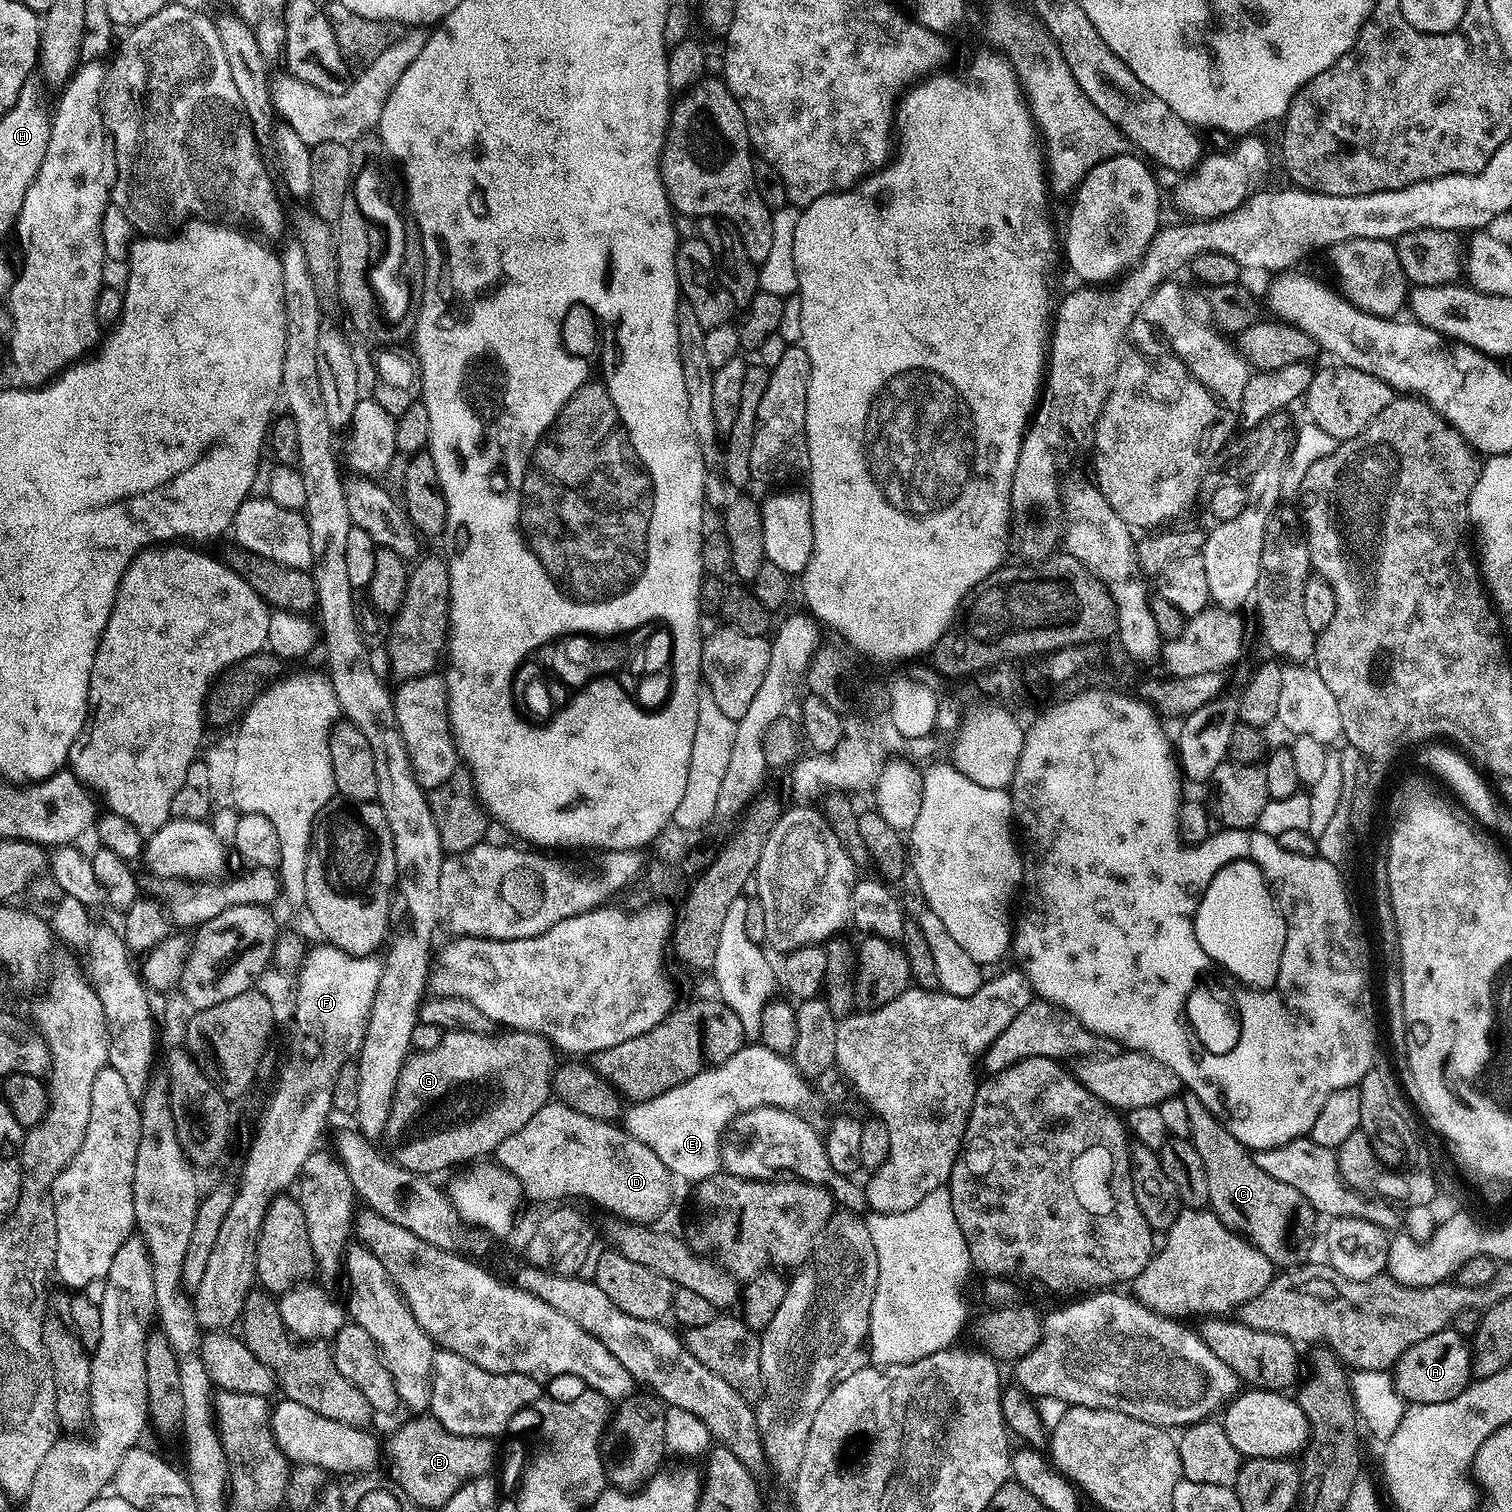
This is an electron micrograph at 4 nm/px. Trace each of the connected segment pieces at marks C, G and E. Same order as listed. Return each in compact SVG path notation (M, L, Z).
M1190 1091L1183 1093L1186 1106L1187 1117L1189 1118L1187 1139L1192 1141L1194 1150L1198 1150L1198 1155L1202 1158L1202 1166L1206 1166L1206 1186L1210 1186L1208 1203L1211 1211L1227 1228L1240 1233L1245 1240L1249 1240L1266 1258L1272 1260L1276 1266L1296 1266L1305 1259L1308 1252L1308 1239L1312 1236L1312 1223L1318 1220L1317 1213L1312 1207L1294 1190L1294 1186L1286 1186L1286 1182L1278 1182L1278 1178L1270 1178L1262 1166L1256 1164L1256 1157L1230 1130L1226 1130L1224 1125L1202 1106L1195 1094Z
M515 1030L445 1032L442 1042L438 1042L438 1046L434 1046L434 1050L413 1051L402 1066L400 1077L396 1083L396 1094L392 1099L392 1113L386 1129L386 1141L388 1140L389 1148L387 1151L390 1153L391 1159L401 1168L411 1172L433 1174L432 1172L440 1172L443 1168L452 1168L455 1164L464 1164L467 1160L476 1160L479 1156L486 1155L487 1152L488 1155L495 1153L498 1145L506 1142L506 1138L510 1138L510 1134L518 1134L518 1130L522 1130L522 1126L526 1126L526 1122L530 1122L530 1118L534 1118L534 1114L538 1114L538 1110L542 1110L542 1106L553 1099L553 1076L558 1067L556 1056L558 1057L557 1049L545 1036L539 1036L536 1032L517 1032Z
M752 1042L738 1049L726 1062L705 1067L703 1072L694 1074L694 1078L682 1082L682 1086L674 1086L674 1090L666 1090L666 1094L658 1094L658 1098L633 1103L627 1109L622 1124L631 1136L638 1138L638 1142L650 1146L650 1150L658 1154L673 1177L680 1179L681 1176L684 1180L699 1182L721 1171L723 1136L737 1117L764 1107L805 1111L804 1108L816 1098L809 1084L807 1077L798 1071L796 1064L787 1055L776 1053L760 1042Z

